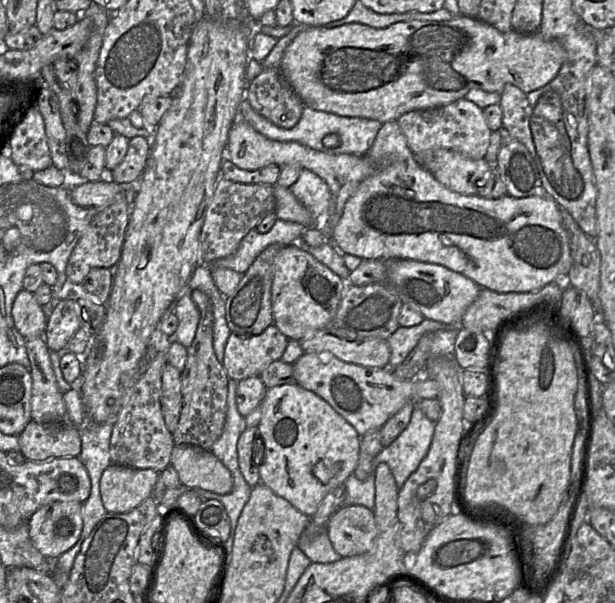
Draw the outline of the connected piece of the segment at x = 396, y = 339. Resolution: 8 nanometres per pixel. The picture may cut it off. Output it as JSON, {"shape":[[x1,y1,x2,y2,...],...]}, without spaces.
{"shape":[[425,318,420,324,415,326,411,327,399,326,399,328,387,338,387,342,390,348,389,367,394,368,400,365,411,353,411,351,416,347,419,340,422,338,424,334,429,332,435,332,438,330,444,330,446,328,449,328,448,326,458,326,458,325,445,325,443,323]]}

